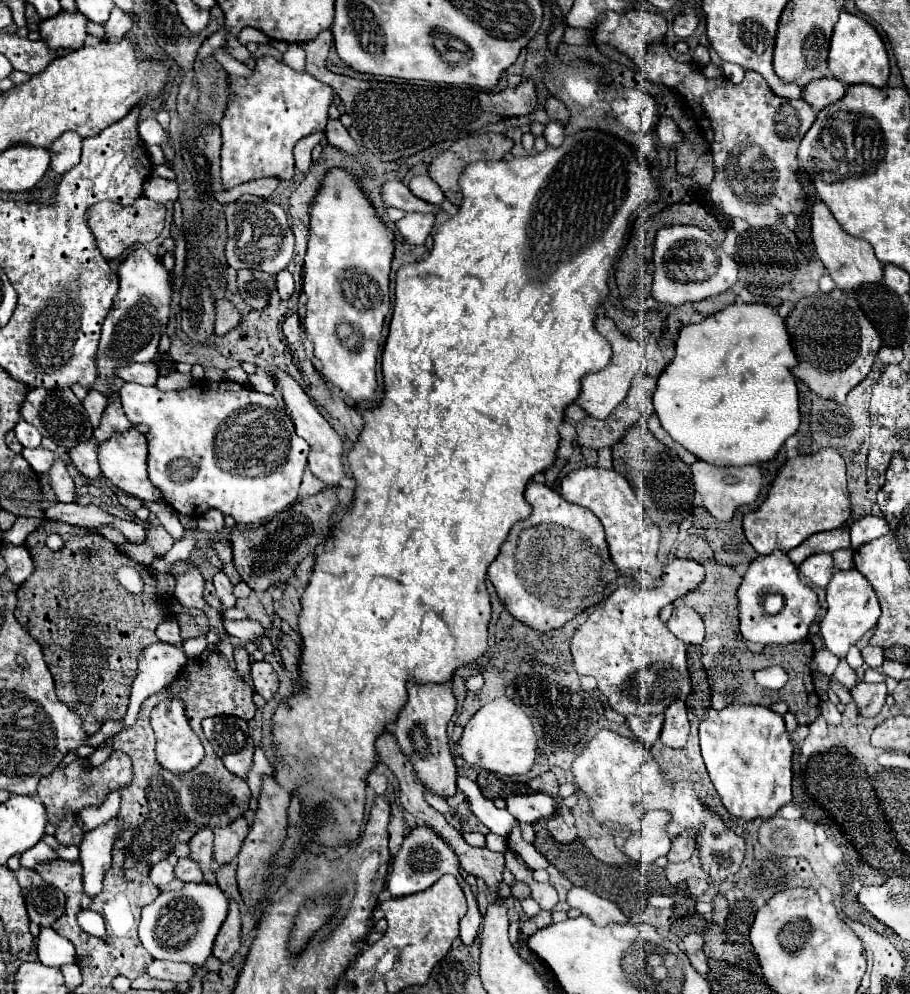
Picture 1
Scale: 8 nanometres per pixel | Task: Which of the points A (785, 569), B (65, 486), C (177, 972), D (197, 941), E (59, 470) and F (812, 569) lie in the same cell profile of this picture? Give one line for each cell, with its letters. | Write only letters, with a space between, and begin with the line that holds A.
A
B E
C
D
F

